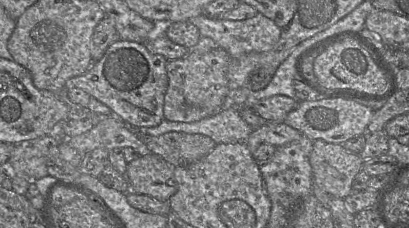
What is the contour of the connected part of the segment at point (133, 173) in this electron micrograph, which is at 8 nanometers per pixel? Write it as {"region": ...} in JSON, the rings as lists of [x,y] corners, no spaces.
{"region":[[[145,153],[127,164],[131,192],[147,195],[160,201],[169,199],[178,191],[174,167],[153,153]]]}

